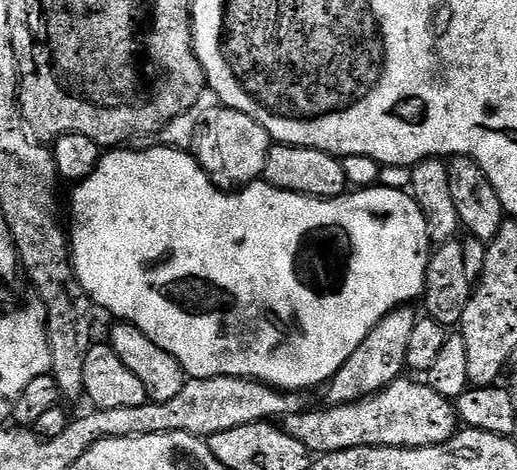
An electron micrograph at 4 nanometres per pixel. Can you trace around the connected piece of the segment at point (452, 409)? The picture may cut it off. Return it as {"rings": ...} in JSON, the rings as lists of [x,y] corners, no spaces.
{"rings":[[[399,378],[384,390],[351,404],[335,404],[318,408],[315,412],[307,410],[287,416],[284,420],[285,430],[288,434],[292,434],[292,438],[304,442],[304,446],[311,454],[362,448],[365,444],[373,448],[423,448],[424,446],[440,446],[448,442],[460,428],[455,401],[436,394],[436,390],[432,390],[425,382],[417,384],[414,380],[406,379]]]}

